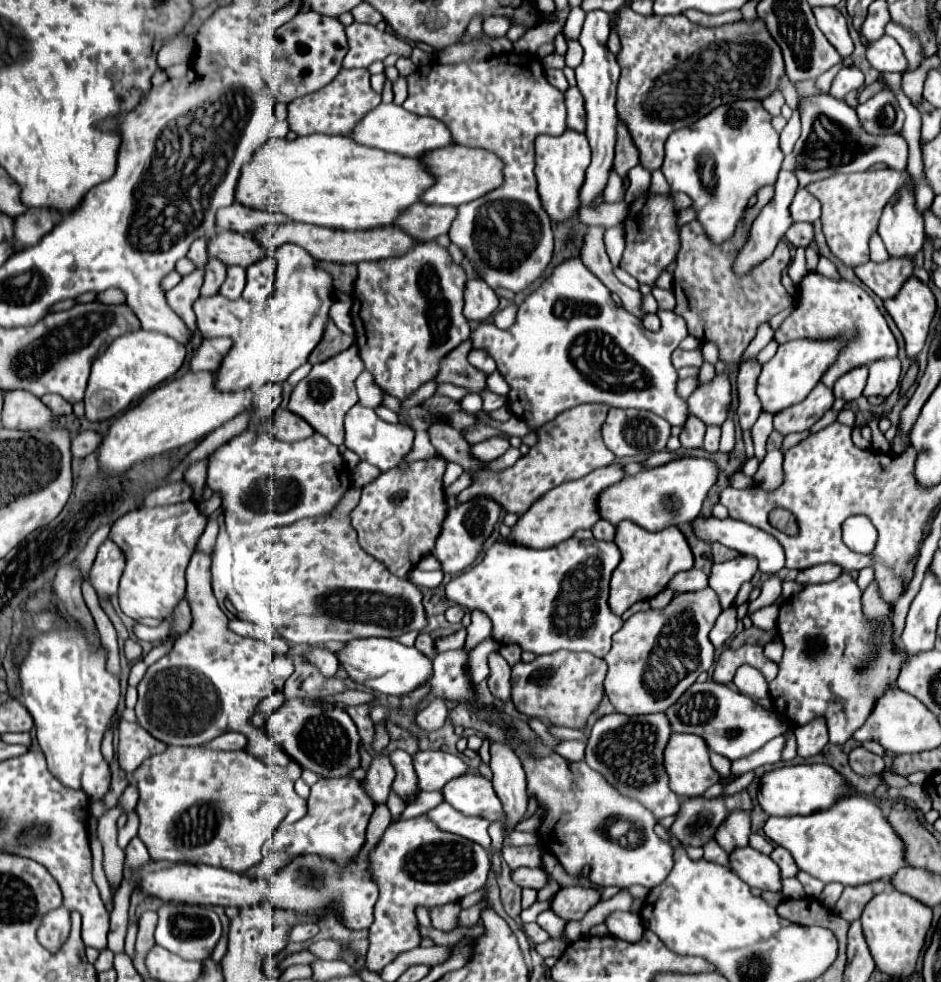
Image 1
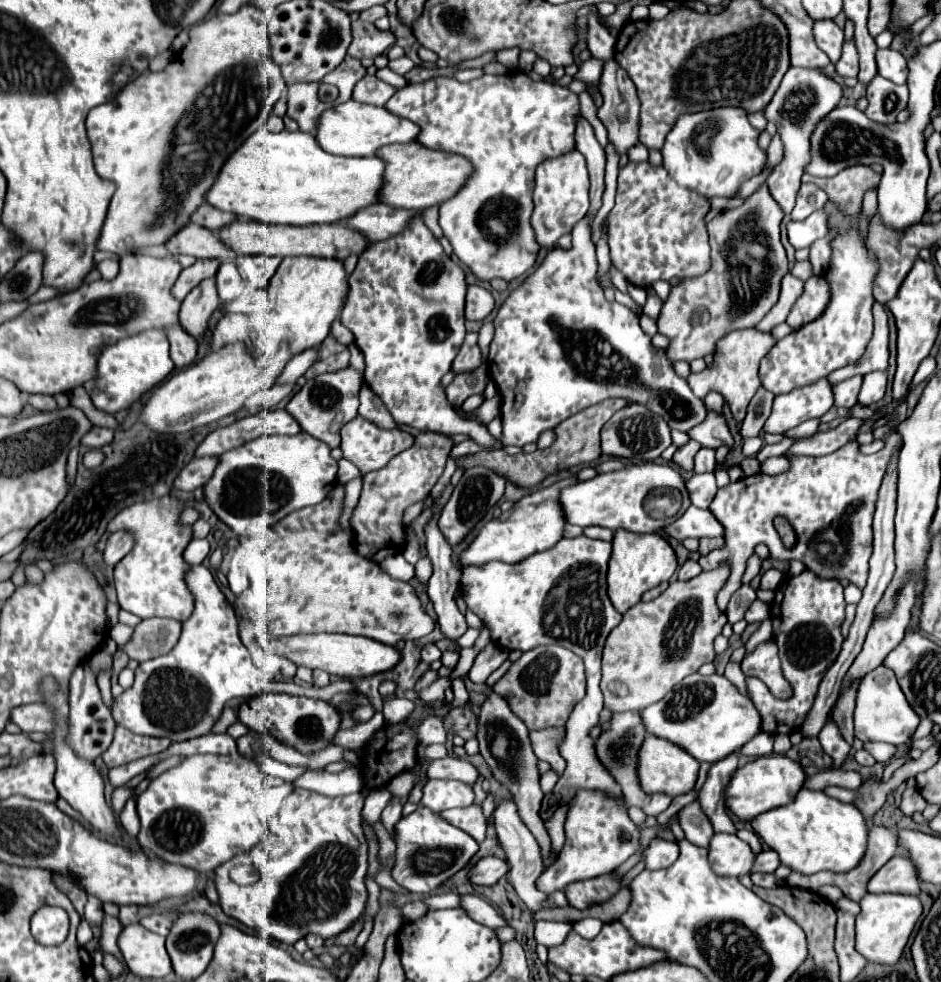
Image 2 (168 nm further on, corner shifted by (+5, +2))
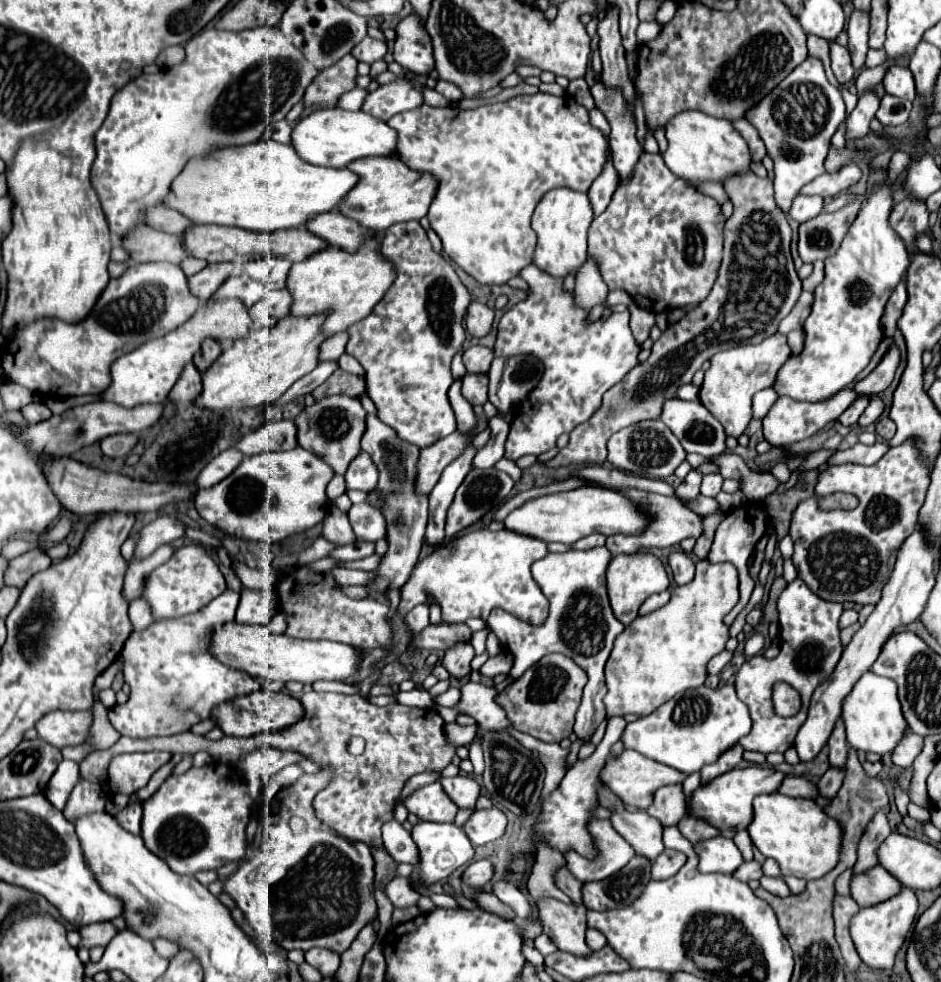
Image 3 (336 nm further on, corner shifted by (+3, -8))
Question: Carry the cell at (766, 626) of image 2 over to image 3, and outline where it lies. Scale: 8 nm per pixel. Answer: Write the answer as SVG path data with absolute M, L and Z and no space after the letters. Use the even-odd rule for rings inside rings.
M726 683L716 689L702 685L674 695L648 717L628 723L622 741L626 749L634 749L658 763L692 775L704 765L716 763L716 759L728 751L728 747L738 745L738 741L748 735L750 729L752 721L748 707L738 699L734 683Z

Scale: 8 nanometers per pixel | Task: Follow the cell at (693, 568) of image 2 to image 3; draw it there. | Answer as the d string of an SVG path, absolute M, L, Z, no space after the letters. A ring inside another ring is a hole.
M682 551L670 553L668 563L672 567L672 575L678 585L688 585L688 581L694 579L694 561L686 553Z

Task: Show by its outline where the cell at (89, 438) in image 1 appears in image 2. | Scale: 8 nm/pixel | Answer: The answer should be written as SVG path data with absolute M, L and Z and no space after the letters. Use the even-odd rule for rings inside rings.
M92 427L86 437L82 439L82 445L92 447L92 449L100 449L104 445L110 445L114 439L114 431L108 427Z

